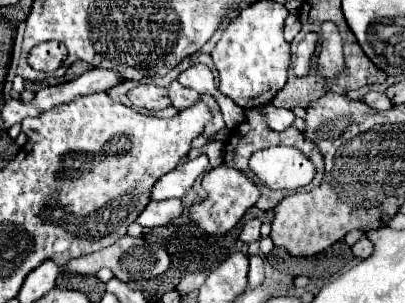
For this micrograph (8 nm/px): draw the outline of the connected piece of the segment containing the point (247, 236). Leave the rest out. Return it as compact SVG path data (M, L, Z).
M251 220L251 222L247 222L245 226L243 226L243 230L241 230L241 234L239 234L239 238L243 240L243 242L255 242L255 240L259 240L259 228L261 228L261 220Z

